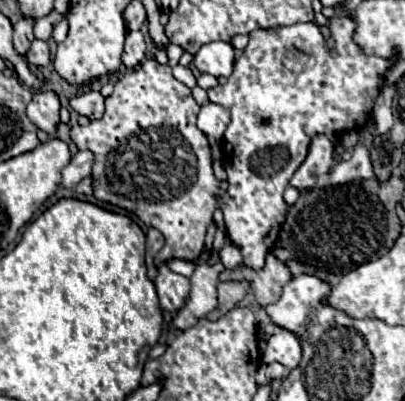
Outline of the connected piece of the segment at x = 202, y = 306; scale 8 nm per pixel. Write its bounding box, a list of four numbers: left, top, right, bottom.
[174,226,229,329]

